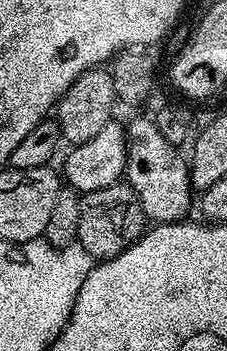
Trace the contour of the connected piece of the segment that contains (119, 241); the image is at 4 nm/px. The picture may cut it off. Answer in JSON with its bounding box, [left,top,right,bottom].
[76,183,147,259]

